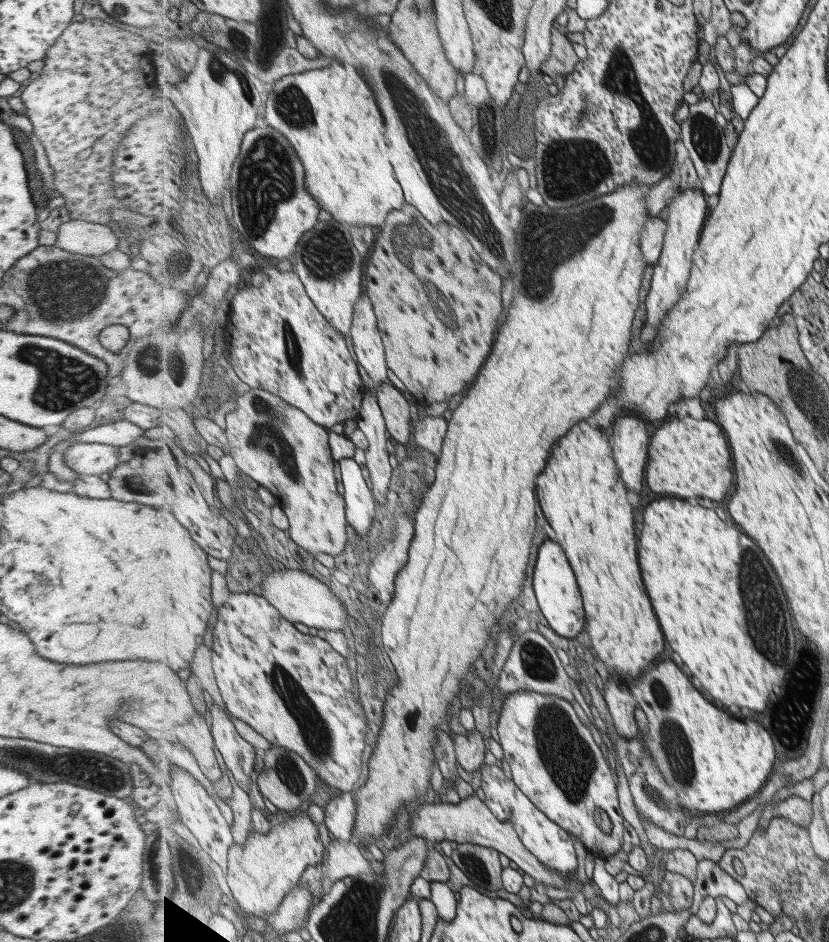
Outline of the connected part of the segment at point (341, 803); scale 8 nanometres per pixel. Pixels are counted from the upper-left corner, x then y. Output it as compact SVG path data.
M341 791L341 795L329 800L324 812L331 838L348 842L354 837L357 803L353 794Z

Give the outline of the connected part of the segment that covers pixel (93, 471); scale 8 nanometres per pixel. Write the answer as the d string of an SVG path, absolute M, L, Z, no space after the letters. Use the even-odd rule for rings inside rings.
M74 444L62 452L62 461L76 476L105 477L118 464L117 449L110 444Z

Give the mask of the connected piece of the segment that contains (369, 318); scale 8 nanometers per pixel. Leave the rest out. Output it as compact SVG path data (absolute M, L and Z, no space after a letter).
M364 292L356 304L352 326L352 344L359 364L377 387L389 383L389 366L385 360L385 346L377 328L373 304Z

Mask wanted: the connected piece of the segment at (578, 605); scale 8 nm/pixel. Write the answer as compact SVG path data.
M545 539L540 546L539 561L535 565L533 589L540 611L558 635L571 639L585 630L586 616L582 590L579 590L574 568L571 568L565 550L559 546L557 541Z

